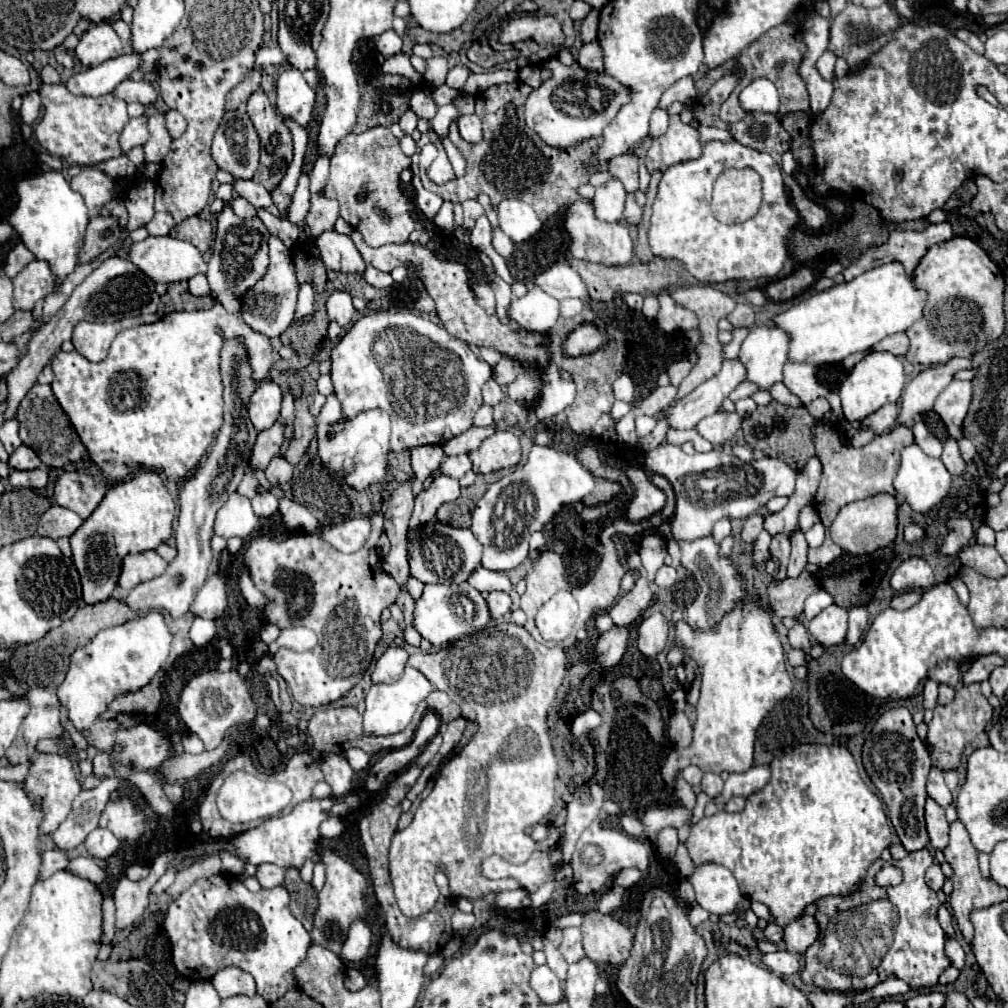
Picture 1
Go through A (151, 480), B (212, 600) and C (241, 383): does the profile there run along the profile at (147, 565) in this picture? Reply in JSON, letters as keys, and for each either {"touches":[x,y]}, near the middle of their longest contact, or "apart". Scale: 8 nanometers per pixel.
{"A":{"touches":[137,553]},"B":"apart","C":{"touches":[143,581]}}

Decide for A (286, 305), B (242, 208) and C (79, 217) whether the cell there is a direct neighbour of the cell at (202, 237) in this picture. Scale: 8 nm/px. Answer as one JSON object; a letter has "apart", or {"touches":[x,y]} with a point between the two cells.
{"A":"apart","B":"apart","C":"apart"}

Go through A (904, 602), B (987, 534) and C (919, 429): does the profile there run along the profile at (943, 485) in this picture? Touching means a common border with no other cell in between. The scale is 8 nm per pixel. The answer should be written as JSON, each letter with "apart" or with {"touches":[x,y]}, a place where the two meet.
{"A":"apart","B":"apart","C":{"touches":[924,451]}}

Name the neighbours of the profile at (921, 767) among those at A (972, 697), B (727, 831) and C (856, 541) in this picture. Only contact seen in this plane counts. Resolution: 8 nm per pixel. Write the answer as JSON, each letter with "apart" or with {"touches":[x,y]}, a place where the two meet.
{"A":{"touches":[930,758]},"B":{"touches":[882,801]},"C":"apart"}

